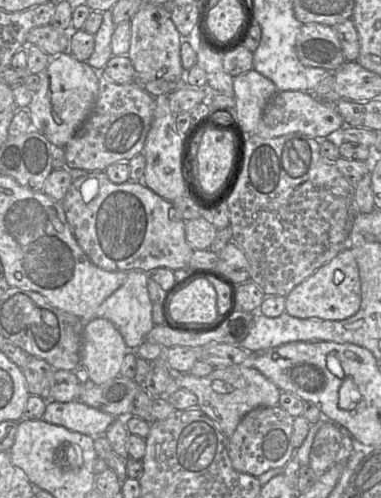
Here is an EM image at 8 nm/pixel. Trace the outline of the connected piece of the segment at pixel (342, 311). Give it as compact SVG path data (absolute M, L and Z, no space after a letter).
M345 248L293 288L286 296L285 313L301 319L339 321L356 314L360 305L361 283L358 265L351 249Z

